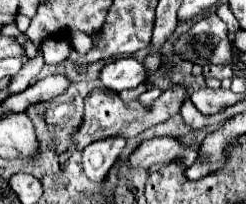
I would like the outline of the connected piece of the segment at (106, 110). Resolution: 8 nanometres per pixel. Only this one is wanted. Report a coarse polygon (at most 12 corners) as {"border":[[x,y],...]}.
{"border":[[184,85],[150,107],[108,89],[86,97],[78,151],[104,137],[138,137],[180,113]]}

